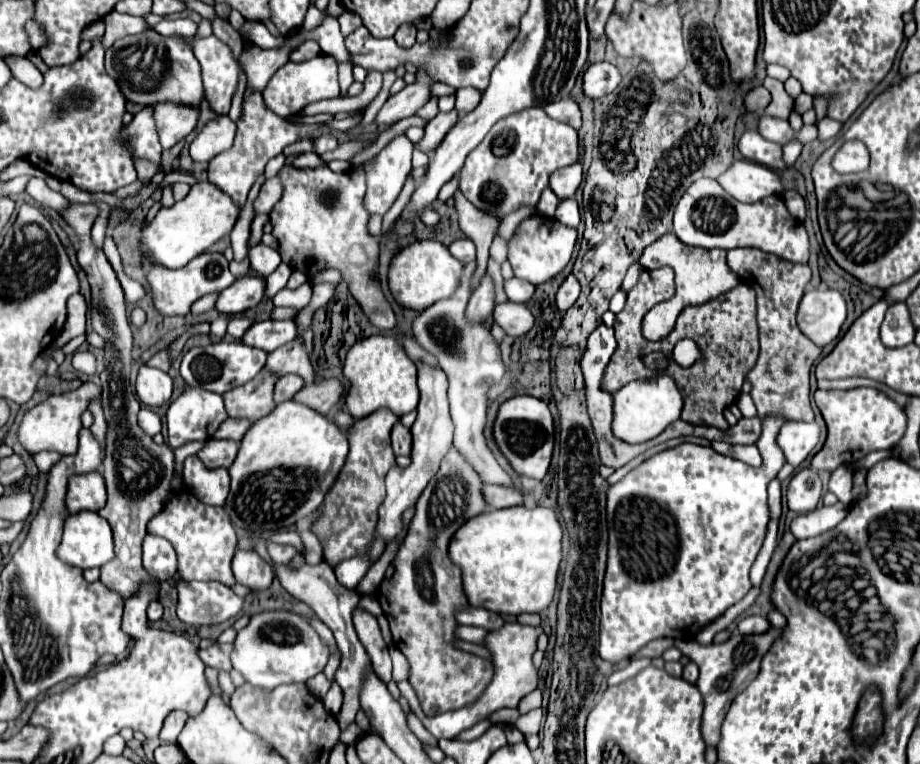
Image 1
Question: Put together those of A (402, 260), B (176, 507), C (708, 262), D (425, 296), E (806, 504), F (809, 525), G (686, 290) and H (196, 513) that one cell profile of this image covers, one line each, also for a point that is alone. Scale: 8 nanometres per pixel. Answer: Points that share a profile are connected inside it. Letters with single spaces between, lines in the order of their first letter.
A D
B H
C G
E
F

